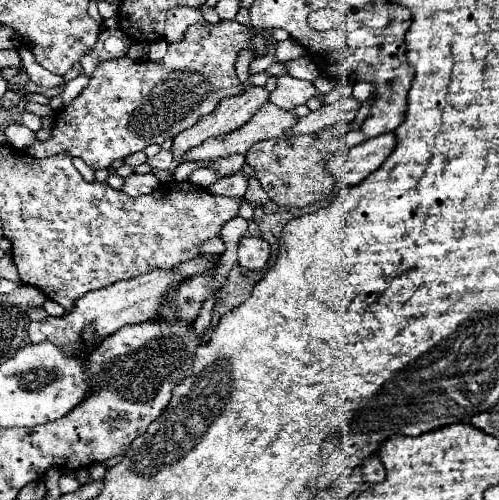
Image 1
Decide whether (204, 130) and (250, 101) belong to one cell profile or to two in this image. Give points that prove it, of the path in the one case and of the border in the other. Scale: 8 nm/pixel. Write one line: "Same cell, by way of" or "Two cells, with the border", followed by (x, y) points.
Same cell, by way of (236, 116)

